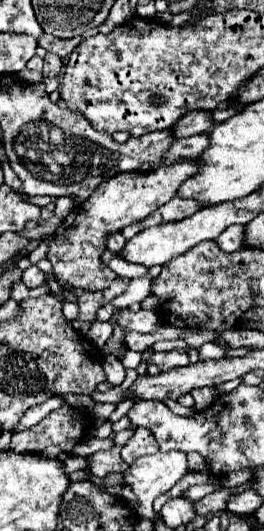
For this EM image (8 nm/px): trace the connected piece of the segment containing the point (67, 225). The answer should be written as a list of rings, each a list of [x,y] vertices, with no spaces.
[[[181,160],[171,166],[163,166],[149,174],[143,172],[125,172],[117,174],[115,178],[97,186],[97,190],[87,198],[83,204],[75,206],[71,214],[63,220],[61,228],[53,234],[49,242],[47,258],[53,264],[55,280],[59,282],[61,290],[103,290],[107,288],[117,274],[101,262],[101,252],[105,250],[105,240],[109,234],[119,232],[121,228],[141,222],[171,198],[177,196],[179,186],[197,172],[199,164],[195,160]]]

